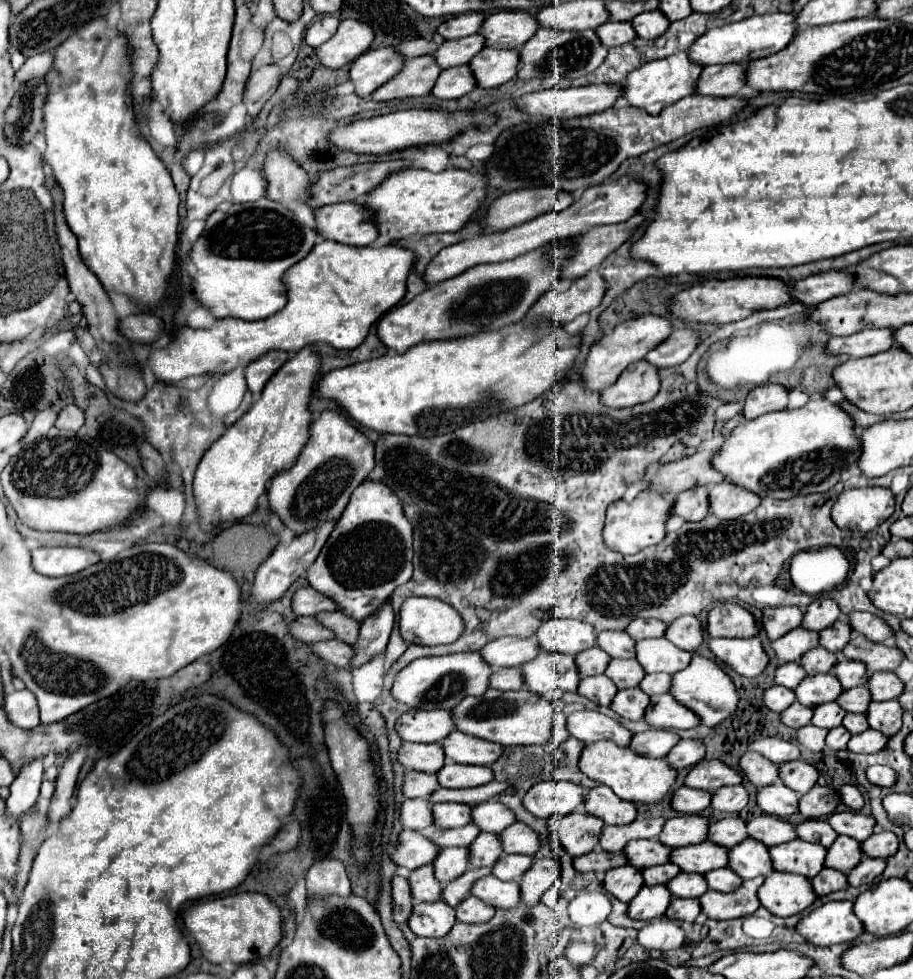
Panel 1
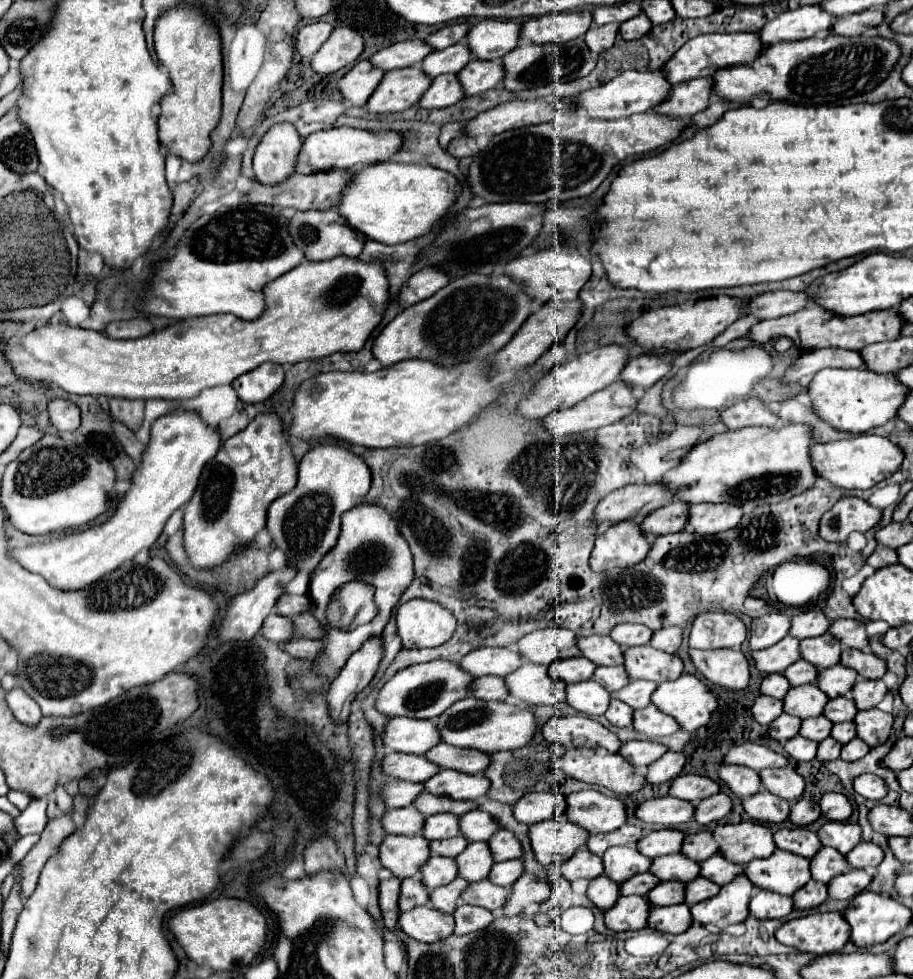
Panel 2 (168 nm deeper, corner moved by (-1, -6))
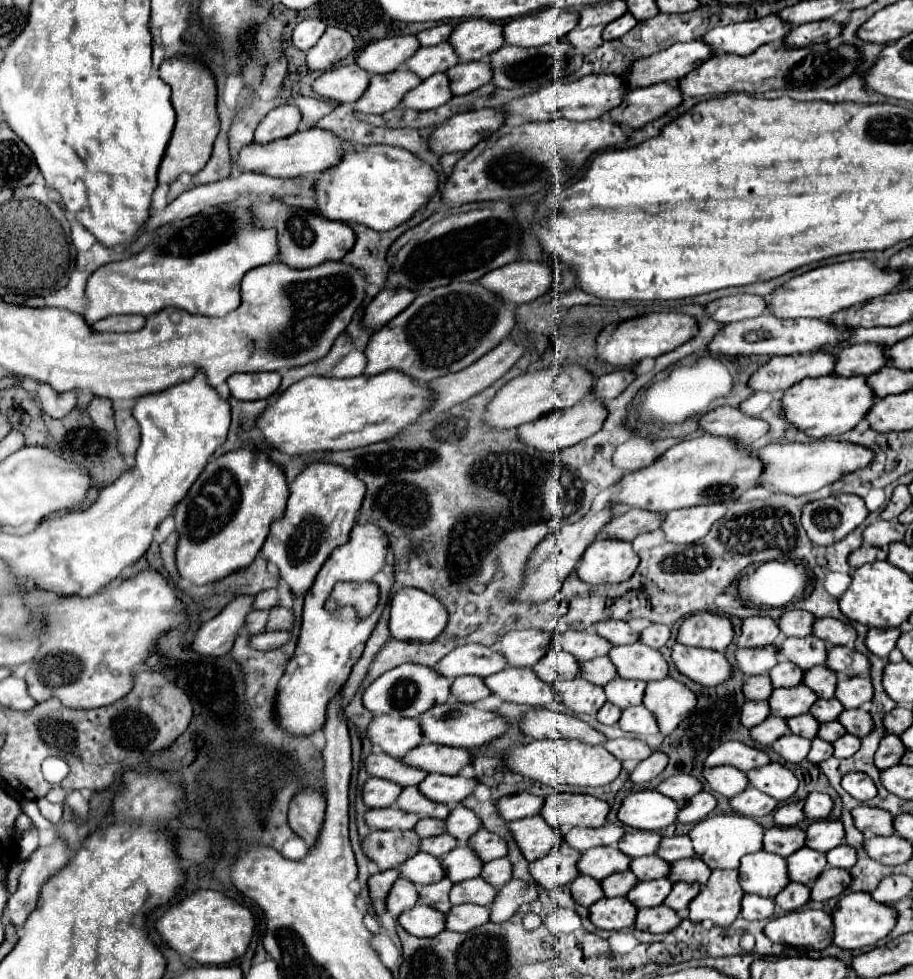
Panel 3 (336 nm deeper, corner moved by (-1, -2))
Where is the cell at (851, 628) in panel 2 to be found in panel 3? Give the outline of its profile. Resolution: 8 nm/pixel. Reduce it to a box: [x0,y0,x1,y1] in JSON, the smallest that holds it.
[812,618,858,646]

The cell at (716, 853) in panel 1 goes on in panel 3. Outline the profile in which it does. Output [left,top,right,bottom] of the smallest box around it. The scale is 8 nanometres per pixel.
[630,856,670,880]

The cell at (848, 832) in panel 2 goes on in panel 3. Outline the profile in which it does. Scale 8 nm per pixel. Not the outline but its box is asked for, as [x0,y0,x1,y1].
[806,820,846,852]

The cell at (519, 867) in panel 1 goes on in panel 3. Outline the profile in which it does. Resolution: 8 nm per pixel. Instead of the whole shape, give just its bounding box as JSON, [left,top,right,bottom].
[480,856,512,888]

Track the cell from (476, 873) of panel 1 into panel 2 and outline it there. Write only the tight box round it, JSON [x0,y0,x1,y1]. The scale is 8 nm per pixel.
[430,878,468,914]

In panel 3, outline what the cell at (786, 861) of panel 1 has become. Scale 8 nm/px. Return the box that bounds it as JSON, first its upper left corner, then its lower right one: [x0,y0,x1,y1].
[740,852,790,898]

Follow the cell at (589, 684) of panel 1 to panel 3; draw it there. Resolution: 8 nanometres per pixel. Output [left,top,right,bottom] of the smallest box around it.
[554,676,606,714]

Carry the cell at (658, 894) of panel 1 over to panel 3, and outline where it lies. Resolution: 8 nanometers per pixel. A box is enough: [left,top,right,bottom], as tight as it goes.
[590,898,636,930]

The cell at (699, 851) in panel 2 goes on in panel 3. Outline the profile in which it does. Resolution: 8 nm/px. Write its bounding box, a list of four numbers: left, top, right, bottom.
[656,836,694,862]

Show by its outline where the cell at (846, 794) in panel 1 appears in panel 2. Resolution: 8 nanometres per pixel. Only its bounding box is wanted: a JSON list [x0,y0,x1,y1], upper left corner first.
[820,794,852,822]

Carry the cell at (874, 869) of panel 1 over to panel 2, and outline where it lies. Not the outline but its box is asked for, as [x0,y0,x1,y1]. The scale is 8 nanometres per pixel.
[828,870,872,900]

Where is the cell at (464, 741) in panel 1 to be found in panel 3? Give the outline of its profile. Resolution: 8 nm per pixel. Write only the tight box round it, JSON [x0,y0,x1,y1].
[404,744,470,774]

